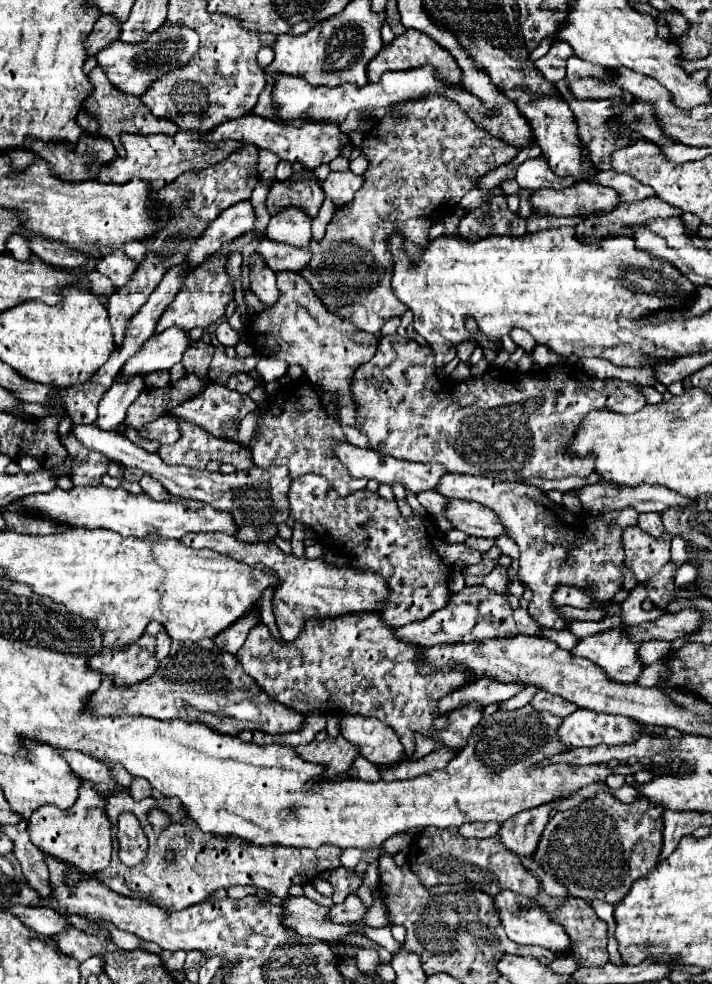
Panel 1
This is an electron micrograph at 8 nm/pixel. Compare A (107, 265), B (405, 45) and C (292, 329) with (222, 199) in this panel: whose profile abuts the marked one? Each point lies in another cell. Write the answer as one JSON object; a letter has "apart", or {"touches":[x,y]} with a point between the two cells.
{"A":{"touches":[130,277]},"B":"apart","C":"apart"}

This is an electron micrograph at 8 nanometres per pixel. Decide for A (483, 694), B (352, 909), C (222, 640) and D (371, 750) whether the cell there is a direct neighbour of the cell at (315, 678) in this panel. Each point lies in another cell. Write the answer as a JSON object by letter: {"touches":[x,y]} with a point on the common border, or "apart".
{"A":{"touches":[446,694]},"B":"apart","C":{"touches":[246,636]},"D":{"touches":[381,722]}}

